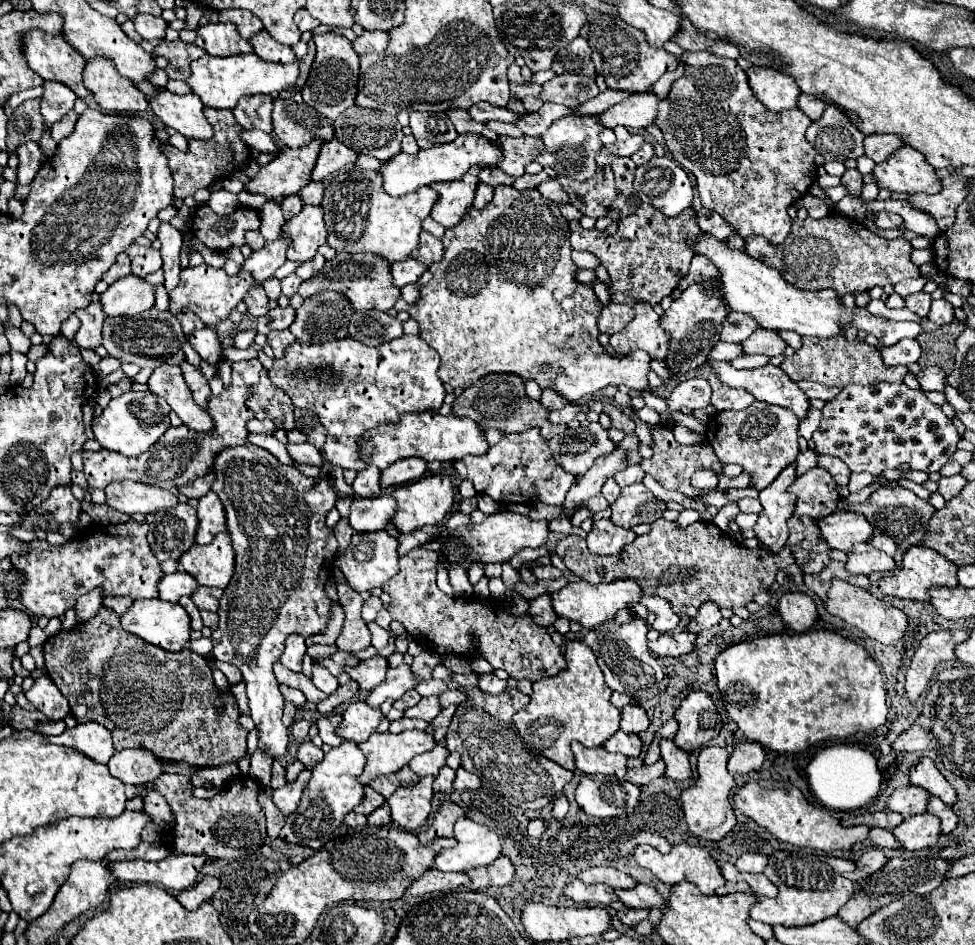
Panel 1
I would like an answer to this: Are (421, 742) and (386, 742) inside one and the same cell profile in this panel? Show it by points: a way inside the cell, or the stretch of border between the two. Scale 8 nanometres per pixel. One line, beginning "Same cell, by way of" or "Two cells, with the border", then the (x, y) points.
Same cell, by way of (404, 739)

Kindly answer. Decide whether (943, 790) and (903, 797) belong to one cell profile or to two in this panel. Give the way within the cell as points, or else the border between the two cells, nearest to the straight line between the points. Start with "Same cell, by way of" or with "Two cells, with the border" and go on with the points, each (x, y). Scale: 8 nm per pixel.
Two cells, with the border (910, 783), (912, 783), (914, 786), (919, 786), (920, 788), (927, 790), (931, 795)

